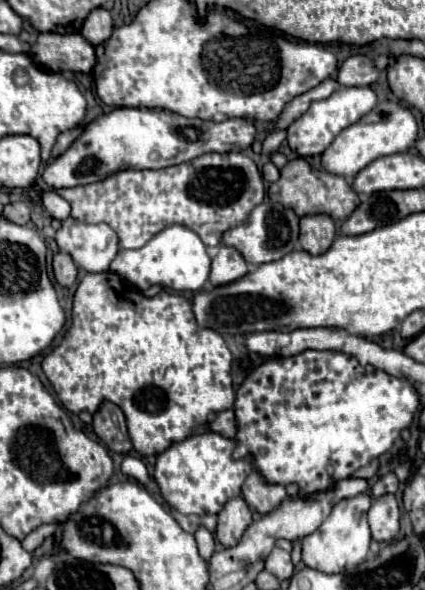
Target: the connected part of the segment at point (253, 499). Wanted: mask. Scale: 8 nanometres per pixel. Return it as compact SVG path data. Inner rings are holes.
M253 471L247 477L247 483L243 483L243 499L247 503L247 507L251 507L251 511L257 511L259 515L267 515L271 511L275 511L285 499L285 487L273 487L263 483L261 475L257 471Z

